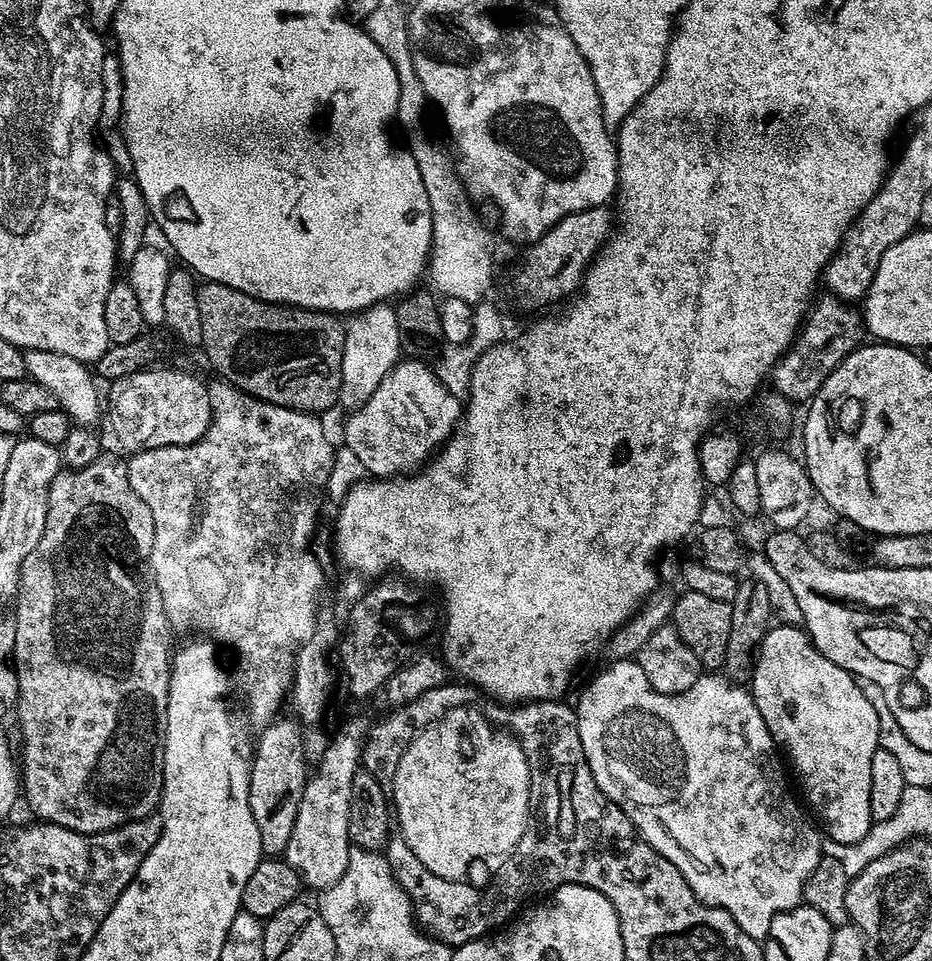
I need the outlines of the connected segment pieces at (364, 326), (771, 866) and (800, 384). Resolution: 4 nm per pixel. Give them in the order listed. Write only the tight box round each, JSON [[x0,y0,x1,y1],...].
[[339,302,401,410],[574,658,822,942],[771,294,866,402]]

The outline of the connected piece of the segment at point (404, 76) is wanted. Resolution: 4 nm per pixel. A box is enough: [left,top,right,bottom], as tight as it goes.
[366,10,492,304]

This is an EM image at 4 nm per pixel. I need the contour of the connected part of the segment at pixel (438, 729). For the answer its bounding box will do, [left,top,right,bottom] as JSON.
[390,706,532,880]

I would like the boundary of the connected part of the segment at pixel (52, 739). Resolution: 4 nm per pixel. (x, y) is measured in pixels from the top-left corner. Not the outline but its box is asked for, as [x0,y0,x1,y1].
[12,454,170,832]

